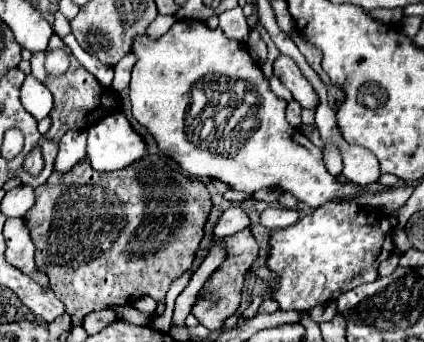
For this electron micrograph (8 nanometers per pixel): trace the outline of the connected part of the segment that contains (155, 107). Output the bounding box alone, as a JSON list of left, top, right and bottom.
[129,20,389,208]

